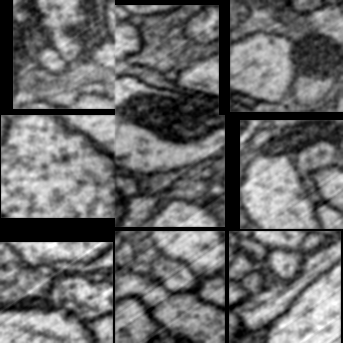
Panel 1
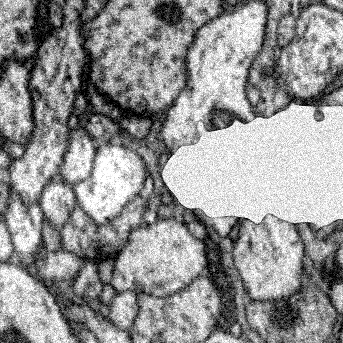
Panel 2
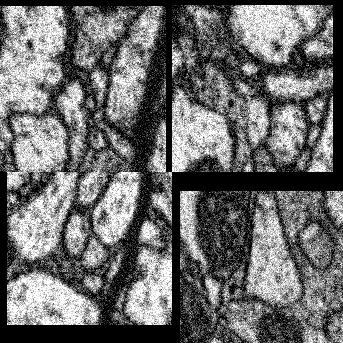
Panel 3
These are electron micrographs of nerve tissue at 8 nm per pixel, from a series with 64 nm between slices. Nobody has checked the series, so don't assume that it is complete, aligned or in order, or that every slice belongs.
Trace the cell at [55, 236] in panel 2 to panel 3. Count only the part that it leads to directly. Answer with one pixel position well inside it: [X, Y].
[96, 255]

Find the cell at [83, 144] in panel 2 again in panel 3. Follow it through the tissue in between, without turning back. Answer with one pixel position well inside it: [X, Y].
[91, 187]

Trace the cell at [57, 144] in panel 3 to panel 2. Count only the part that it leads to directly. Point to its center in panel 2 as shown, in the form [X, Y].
[13, 105]

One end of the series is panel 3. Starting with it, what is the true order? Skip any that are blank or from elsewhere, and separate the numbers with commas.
3, 1, 2

